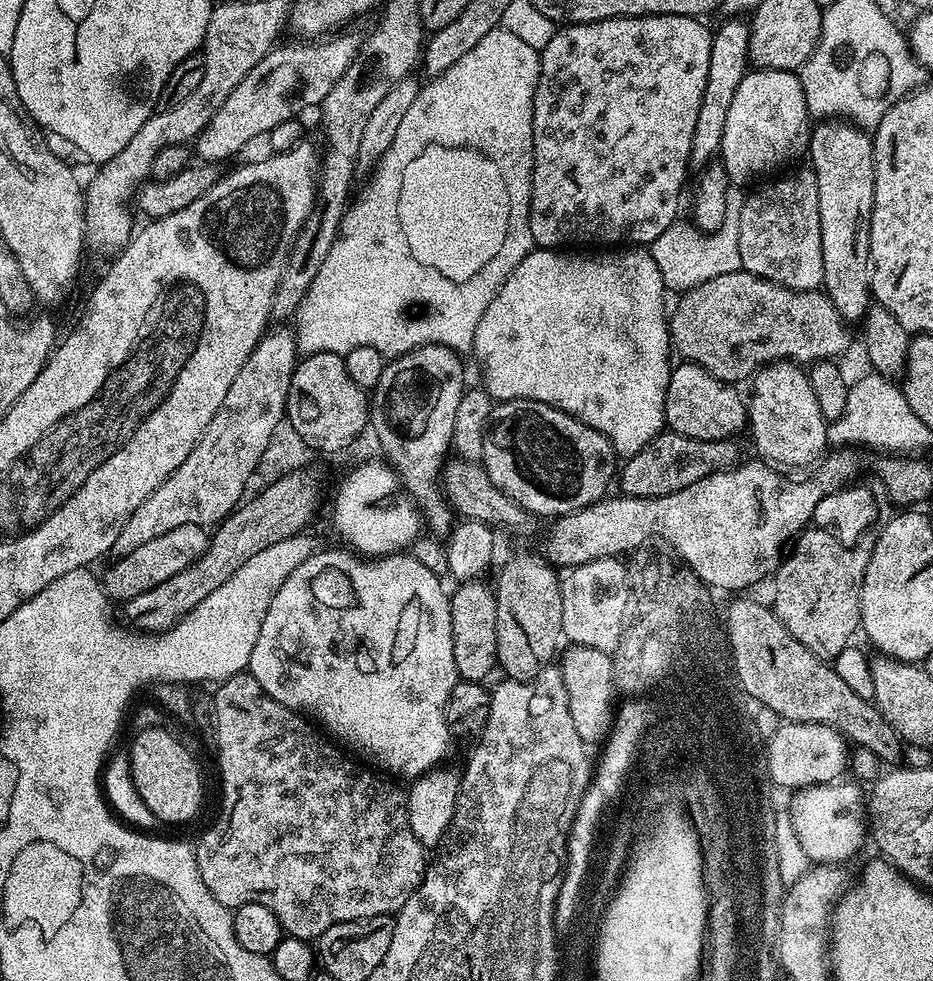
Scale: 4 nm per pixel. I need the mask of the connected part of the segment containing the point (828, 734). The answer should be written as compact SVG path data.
M784 722L779 725L781 728L773 734L772 737L768 736L766 740L766 757L769 778L772 780L773 785L777 789L781 788L792 788L791 790L799 790L802 788L809 788L811 784L831 784L833 782L839 781L840 776L843 772L847 773L850 768L850 744L849 741L844 739L844 736L837 728L831 728L825 724L793 724L791 722Z

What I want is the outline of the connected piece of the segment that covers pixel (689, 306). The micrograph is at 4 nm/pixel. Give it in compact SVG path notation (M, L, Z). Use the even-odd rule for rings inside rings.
M743 270L730 274L718 274L696 288L690 288L679 297L676 309L671 309L668 335L673 349L681 352L685 361L706 369L711 376L717 376L726 383L735 385L736 380L747 381L766 364L791 362L811 366L817 360L835 361L852 344L848 333L849 321L838 314L834 302L823 291L796 292L783 288L769 280L763 280Z

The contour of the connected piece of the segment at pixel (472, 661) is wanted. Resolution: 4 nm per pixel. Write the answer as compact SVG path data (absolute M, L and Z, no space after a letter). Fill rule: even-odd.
M483 579L466 580L455 585L456 593L450 596L450 622L454 634L454 662L460 680L487 681L492 671L497 671L498 661L498 610L496 609L496 594L491 583L484 584Z

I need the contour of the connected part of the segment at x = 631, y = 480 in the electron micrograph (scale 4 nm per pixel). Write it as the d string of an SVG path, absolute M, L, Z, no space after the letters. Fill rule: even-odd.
M671 430L661 431L638 454L627 457L618 472L619 491L626 496L665 496L702 478L731 468L741 459L735 439L699 440ZM740 456L740 457L739 457Z

